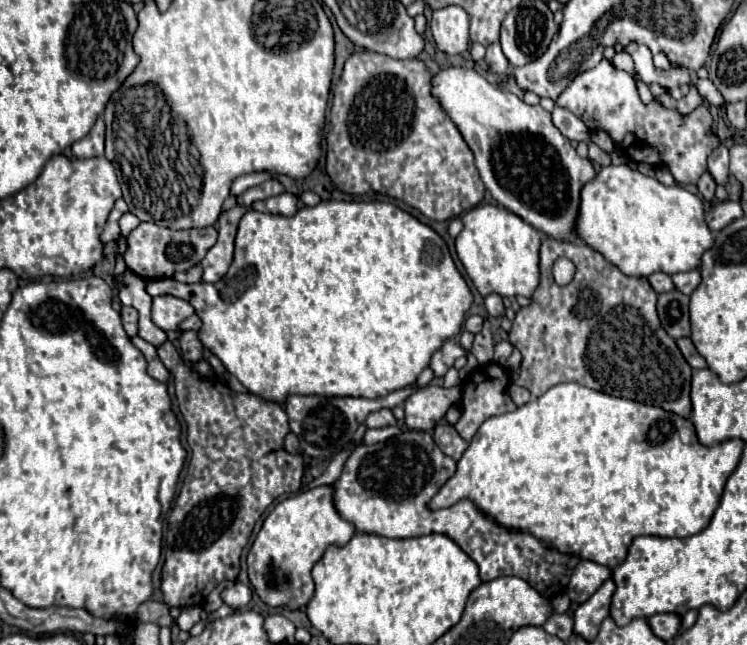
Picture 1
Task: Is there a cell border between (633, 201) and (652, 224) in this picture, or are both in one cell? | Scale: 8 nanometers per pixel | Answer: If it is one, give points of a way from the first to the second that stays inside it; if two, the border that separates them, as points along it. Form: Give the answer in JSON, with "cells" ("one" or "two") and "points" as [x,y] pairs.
{"cells":"one","points":[[640,210]]}

